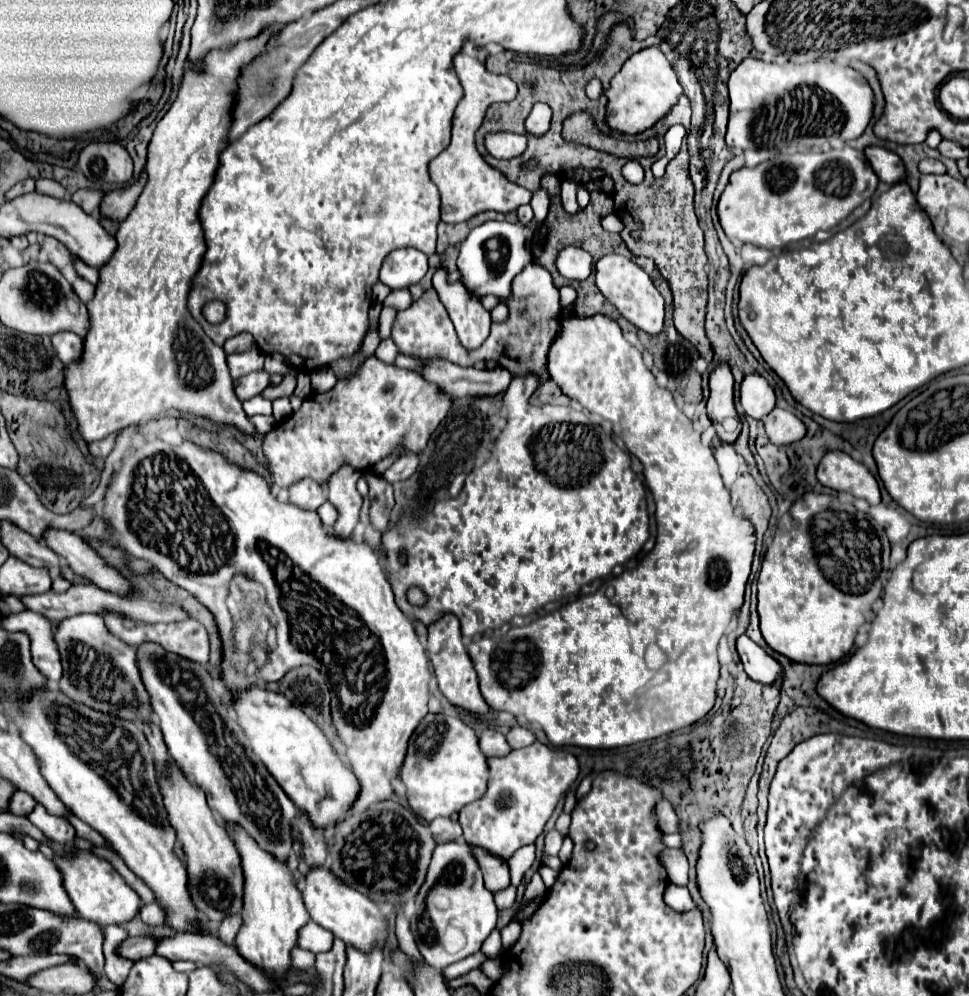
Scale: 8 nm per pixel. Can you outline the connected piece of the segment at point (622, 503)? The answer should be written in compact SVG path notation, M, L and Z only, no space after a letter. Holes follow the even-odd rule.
M526 376L526 378L514 378L508 392L504 394L504 406L508 410L508 424L504 426L504 432L498 436L494 448L492 448L492 456L480 466L474 468L464 482L462 492L456 498L450 500L442 500L434 506L432 514L414 526L414 516L408 514L404 516L392 530L382 534L382 544L388 552L388 560L384 562L384 570L390 578L390 584L394 588L396 594L396 604L402 608L402 612L414 620L422 620L424 624L430 624L432 620L436 620L440 614L444 612L452 612L458 616L460 624L462 624L462 636L464 638L474 638L476 634L482 634L488 628L500 628L504 622L510 622L514 616L528 616L534 610L542 608L548 602L560 600L564 596L570 596L574 592L580 590L580 586L596 580L596 578L604 578L612 572L614 566L628 562L634 554L640 552L640 548L644 546L644 542L648 540L648 514L646 514L646 498L644 498L644 486L638 480L638 476L632 472L630 468L630 458L628 454L618 448L602 430L602 426L592 424L592 420L584 414L584 412L576 412L570 406L532 406L530 404L530 396L534 394L538 386L536 376ZM406 552L408 560L402 562L400 554ZM410 588L420 588L426 594L426 604L422 606L414 606L408 602L406 592Z

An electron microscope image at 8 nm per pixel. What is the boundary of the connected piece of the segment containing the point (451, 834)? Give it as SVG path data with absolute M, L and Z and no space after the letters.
M436 818L430 822L430 832L436 838L436 842L448 842L462 838L462 828L458 822L450 818Z

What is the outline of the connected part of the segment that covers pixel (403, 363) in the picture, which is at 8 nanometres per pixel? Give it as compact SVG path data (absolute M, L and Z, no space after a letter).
M400 353L394 360L393 365L400 368L414 370L422 374L422 362L420 362L420 360L418 360L416 357Z

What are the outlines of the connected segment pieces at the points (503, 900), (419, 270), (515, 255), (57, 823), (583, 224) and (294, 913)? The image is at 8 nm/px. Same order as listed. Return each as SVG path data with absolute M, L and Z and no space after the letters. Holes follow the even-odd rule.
M510 884L508 888L504 888L504 892L494 892L494 900L496 900L496 906L500 910L514 906L514 902L516 902L516 888Z
M400 248L384 258L380 268L380 282L390 290L409 287L422 280L428 270L428 258L414 248Z
M488 220L480 226L476 226L468 238L462 242L460 248L460 256L458 256L458 270L462 272L462 282L466 284L466 288L476 296L484 296L484 294L494 294L500 300L506 300L506 292L510 288L510 282L514 280L514 276L528 264L528 252L526 252L526 240L528 234L532 234L532 230L524 224L512 224L512 222L500 222L500 220ZM490 238L498 238L500 244L496 250L492 250L490 260L488 260L488 240Z
M36 804L34 810L28 814L30 822L36 824L46 838L54 840L56 844L72 844L76 830L68 820L60 820L60 816L52 816L42 804Z
M546 174L542 178L542 186L550 192L550 212L548 212L548 218L544 220L544 224L534 232L534 238L530 242L530 248L532 248L532 256L534 256L534 262L538 262L540 266L548 268L550 274L554 276L554 284L560 288L566 284L566 280L560 276L560 272L556 270L556 258L560 254L560 250L564 250L566 246L580 246L582 250L586 250L594 260L606 256L606 254L624 254L628 258L634 260L634 256L628 252L628 248L624 246L622 238L618 234L608 234L602 230L600 226L600 220L614 212L614 202L610 198L610 194L604 194L604 192L592 192L592 198L590 198L590 204L586 210L580 210L578 214L570 216L564 212L562 204L560 204L560 178L554 176L554 174Z
M226 824L226 828L236 844L244 872L244 924L236 936L236 948L248 962L282 980L286 970L292 966L290 950L296 946L298 930L310 920L298 890L298 878L288 862L280 862L270 852L262 852L262 848L252 842L252 836L248 836L244 828L236 824Z

